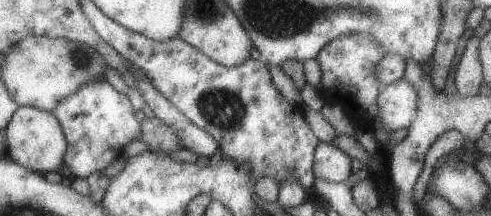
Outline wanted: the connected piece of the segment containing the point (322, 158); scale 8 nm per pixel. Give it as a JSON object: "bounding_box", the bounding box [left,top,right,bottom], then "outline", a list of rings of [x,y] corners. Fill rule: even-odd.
{"bounding_box":[313,142,353,182],"outline":[[[320,142],[315,150],[313,173],[318,180],[348,182],[348,178],[353,175],[351,158],[336,145]]]}

